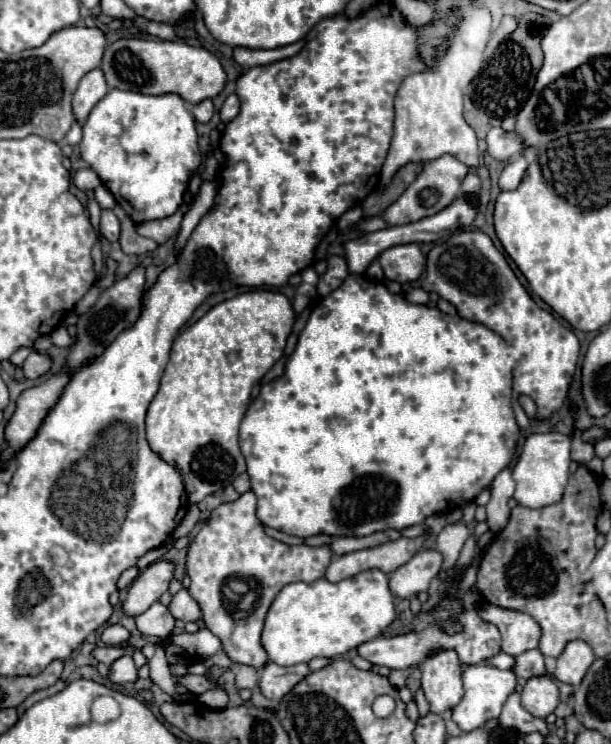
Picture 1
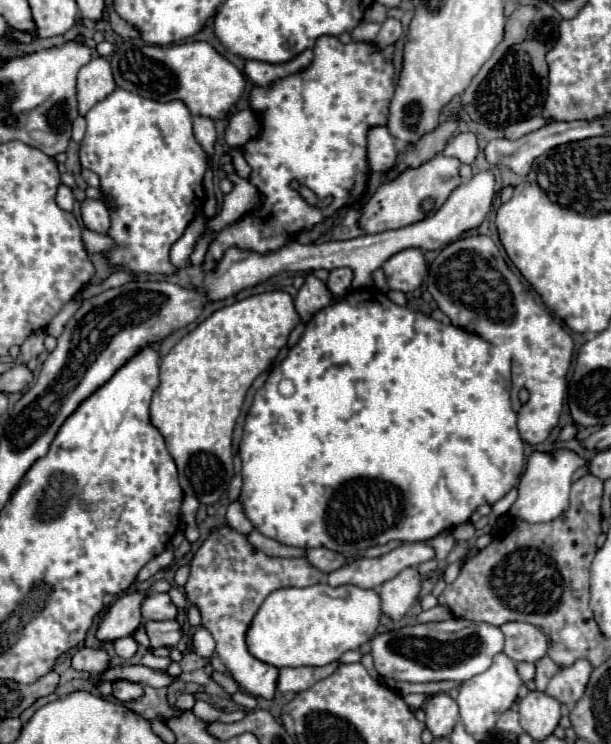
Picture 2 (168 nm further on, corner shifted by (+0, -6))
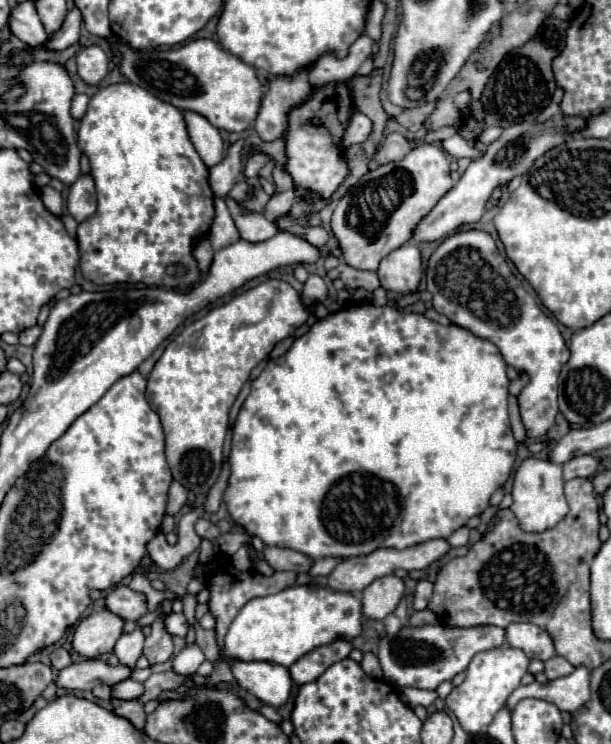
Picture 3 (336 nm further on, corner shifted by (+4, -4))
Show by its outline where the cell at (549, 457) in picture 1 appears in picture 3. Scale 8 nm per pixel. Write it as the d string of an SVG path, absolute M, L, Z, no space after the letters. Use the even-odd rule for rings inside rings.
M529 457L525 459L513 477L513 503L511 511L515 513L519 527L529 533L541 533L555 527L567 513L569 505L563 495L563 475L561 465L553 465L551 461Z

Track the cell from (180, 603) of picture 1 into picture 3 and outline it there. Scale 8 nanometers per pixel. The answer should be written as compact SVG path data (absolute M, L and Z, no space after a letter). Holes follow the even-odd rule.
M117 585L105 597L105 609L125 621L135 621L147 611L147 601L143 593L131 591L127 585Z

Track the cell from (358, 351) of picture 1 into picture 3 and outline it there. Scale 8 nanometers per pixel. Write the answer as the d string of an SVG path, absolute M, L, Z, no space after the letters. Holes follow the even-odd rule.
M363 303L327 315L317 321L309 333L299 337L291 349L271 363L269 369L251 385L251 393L247 395L233 427L229 455L231 475L223 493L229 517L249 533L257 535L265 545L287 547L307 555L313 561L325 557L363 557L381 547L405 549L431 539L447 539L453 531L465 527L471 517L481 515L489 507L491 495L503 487L513 469L517 443L507 415L509 379L505 375L505 367L507 365L499 349L491 341L475 337L459 325L443 327L419 313L403 313L389 305L373 307Z

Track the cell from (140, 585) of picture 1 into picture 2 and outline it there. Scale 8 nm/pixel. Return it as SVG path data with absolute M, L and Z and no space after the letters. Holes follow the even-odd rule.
M127 593L119 597L103 617L97 629L97 637L101 641L115 641L121 637L129 637L141 623L141 603L147 597L147 593Z

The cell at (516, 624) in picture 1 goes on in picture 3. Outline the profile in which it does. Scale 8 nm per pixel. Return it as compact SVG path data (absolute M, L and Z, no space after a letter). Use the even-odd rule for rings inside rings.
M513 623L513 625L509 625L505 639L507 639L509 647L523 649L529 659L547 661L555 655L551 635L545 629L541 629L533 623Z

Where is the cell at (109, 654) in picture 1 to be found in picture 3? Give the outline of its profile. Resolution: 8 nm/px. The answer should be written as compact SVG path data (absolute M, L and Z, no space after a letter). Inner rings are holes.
M55 649L55 651L49 655L49 659L51 659L51 665L53 665L55 669L63 669L63 667L67 667L67 665L71 663L71 653L69 653L67 649Z

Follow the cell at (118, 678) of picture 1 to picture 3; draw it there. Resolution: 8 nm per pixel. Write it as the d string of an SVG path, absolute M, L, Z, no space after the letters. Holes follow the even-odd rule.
M125 679L117 685L113 685L115 699L139 699L141 695L143 695L143 683L137 683L133 679Z

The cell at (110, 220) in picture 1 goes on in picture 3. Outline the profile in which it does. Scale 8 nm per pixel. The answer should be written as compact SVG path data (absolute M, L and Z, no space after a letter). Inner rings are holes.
M91 173L79 175L79 179L69 187L67 195L67 211L73 215L77 223L85 221L97 211L97 197L95 197L95 185Z

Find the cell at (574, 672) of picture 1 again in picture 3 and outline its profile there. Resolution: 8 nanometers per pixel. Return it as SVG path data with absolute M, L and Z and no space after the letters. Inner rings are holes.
M577 667L567 677L559 677L559 679L547 681L547 683L535 681L531 685L519 687L507 699L507 705L513 709L517 705L517 701L521 701L523 697L537 697L537 699L557 705L559 711L573 713L583 703L589 701L589 673L591 671L587 667Z

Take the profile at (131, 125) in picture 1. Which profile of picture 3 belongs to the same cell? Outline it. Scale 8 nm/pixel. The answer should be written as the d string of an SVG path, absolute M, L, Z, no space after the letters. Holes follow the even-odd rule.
M127 81L103 87L91 97L87 113L81 119L79 149L89 157L99 201L95 215L77 227L81 253L79 267L83 277L95 285L145 283L179 291L197 285L201 271L193 257L193 249L209 231L215 219L215 205L213 191L209 187L209 169L189 141L183 113ZM175 263L187 265L189 273L185 277L167 275L167 267Z

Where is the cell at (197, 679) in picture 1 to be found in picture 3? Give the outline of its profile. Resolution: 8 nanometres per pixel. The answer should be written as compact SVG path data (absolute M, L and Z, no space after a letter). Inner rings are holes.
M73 661L61 669L55 677L55 685L63 689L87 691L99 683L115 685L123 679L129 679L131 669L125 665L107 665L105 661Z

